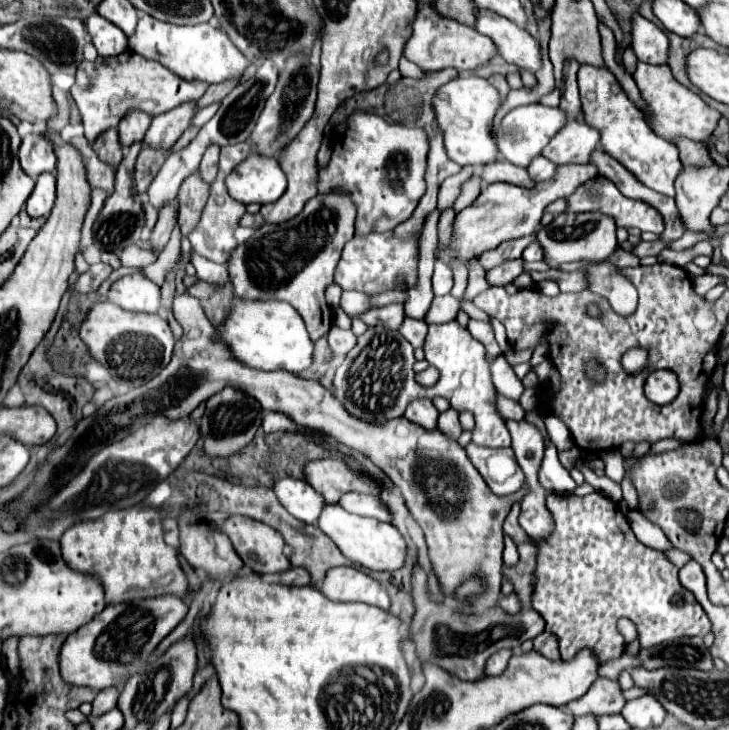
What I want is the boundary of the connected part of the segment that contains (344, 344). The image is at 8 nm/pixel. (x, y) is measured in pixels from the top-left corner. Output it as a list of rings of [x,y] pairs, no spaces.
[[[332,327],[328,333],[328,343],[336,355],[346,355],[356,345],[356,335],[352,331],[344,331],[338,327]]]

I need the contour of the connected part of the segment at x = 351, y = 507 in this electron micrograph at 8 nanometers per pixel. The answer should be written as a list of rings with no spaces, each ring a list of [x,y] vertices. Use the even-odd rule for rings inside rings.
[[[346,493],[338,505],[342,509],[346,509],[348,513],[354,515],[364,515],[364,517],[374,517],[378,521],[386,521],[390,523],[390,511],[384,505],[384,501],[380,497],[372,497],[372,495],[362,495],[362,493]]]

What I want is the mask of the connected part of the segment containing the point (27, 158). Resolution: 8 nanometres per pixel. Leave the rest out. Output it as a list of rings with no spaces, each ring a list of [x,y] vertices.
[[[30,133],[22,139],[18,157],[20,157],[22,169],[32,179],[36,179],[40,173],[52,173],[56,167],[54,149],[52,149],[50,141],[44,139],[44,135],[40,135],[40,133]]]

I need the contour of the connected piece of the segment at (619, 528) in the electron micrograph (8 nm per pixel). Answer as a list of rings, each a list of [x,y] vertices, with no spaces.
[[[548,493],[546,505],[554,517],[554,531],[546,541],[534,541],[538,545],[538,561],[534,571],[532,607],[544,617],[546,631],[558,637],[564,661],[574,659],[582,649],[590,649],[598,663],[606,663],[604,659],[616,659],[604,655],[620,655],[616,653],[616,621],[620,617],[628,617],[636,625],[642,647],[652,647],[676,637],[704,637],[712,631],[712,623],[700,603],[680,585],[678,567],[664,553],[648,549],[636,539],[628,519],[616,509],[612,499],[600,493],[584,497],[560,497]]]

